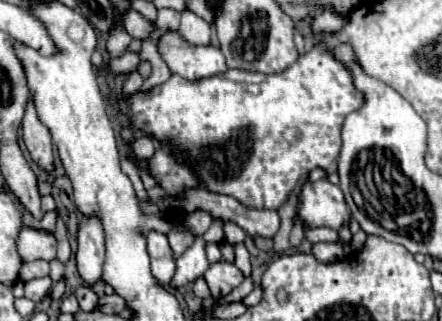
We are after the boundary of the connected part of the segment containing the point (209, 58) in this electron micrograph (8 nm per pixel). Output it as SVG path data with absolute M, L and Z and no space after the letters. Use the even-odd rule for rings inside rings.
M166 31L158 37L158 51L172 73L184 79L204 79L228 69L224 53L212 45L192 45L178 31Z

